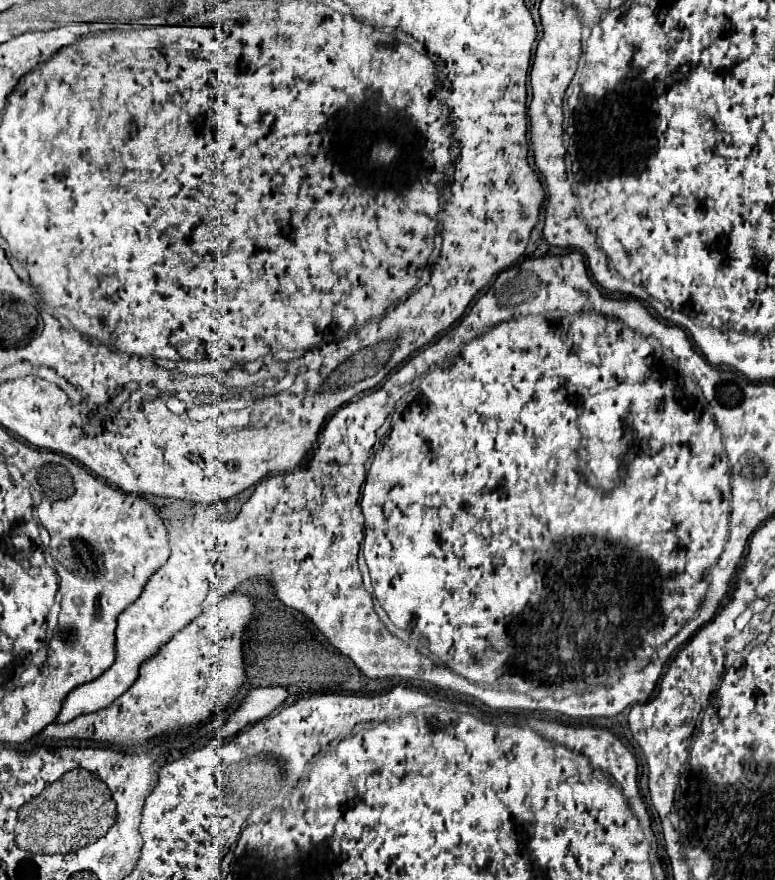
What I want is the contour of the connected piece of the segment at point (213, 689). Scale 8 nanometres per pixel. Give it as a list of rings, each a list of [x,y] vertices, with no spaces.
[[[226,596],[214,608],[208,608],[204,614],[200,614],[200,618],[192,620],[184,630],[176,632],[168,646],[164,646],[164,650],[160,650],[156,658],[150,658],[150,662],[140,668],[138,682],[134,682],[132,688],[126,690],[120,698],[116,698],[108,708],[102,708],[86,716],[78,716],[66,724],[50,724],[40,732],[38,738],[86,738],[104,744],[132,746],[144,744],[156,736],[176,734],[184,726],[192,726],[206,720],[212,714],[212,710],[214,714],[222,712],[234,700],[238,688],[246,680],[242,658],[242,632],[244,626],[252,620],[252,608],[254,604],[250,596]]]

